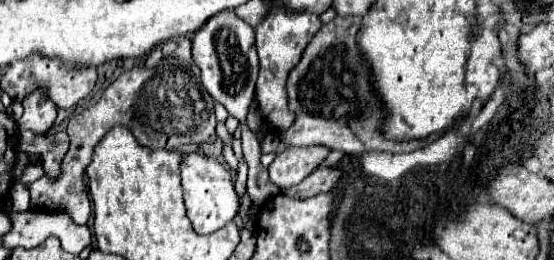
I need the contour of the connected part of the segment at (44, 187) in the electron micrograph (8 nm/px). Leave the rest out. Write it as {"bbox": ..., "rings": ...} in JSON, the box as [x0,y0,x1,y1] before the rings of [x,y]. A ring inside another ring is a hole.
{"bbox":[30,38,216,226],"rings":[[[182,38],[178,48],[164,58],[154,68],[132,68],[116,78],[102,94],[102,98],[76,114],[68,122],[70,146],[66,156],[62,158],[58,178],[50,178],[44,174],[30,188],[30,210],[32,212],[48,212],[58,214],[64,212],[72,218],[74,224],[82,226],[88,222],[92,206],[86,190],[86,166],[92,160],[92,152],[98,146],[98,140],[110,132],[114,126],[136,126],[136,140],[148,148],[182,148],[192,142],[206,142],[216,138],[216,116],[214,116],[214,100],[206,92],[200,82],[200,70],[194,66],[190,54],[190,40]]]}

